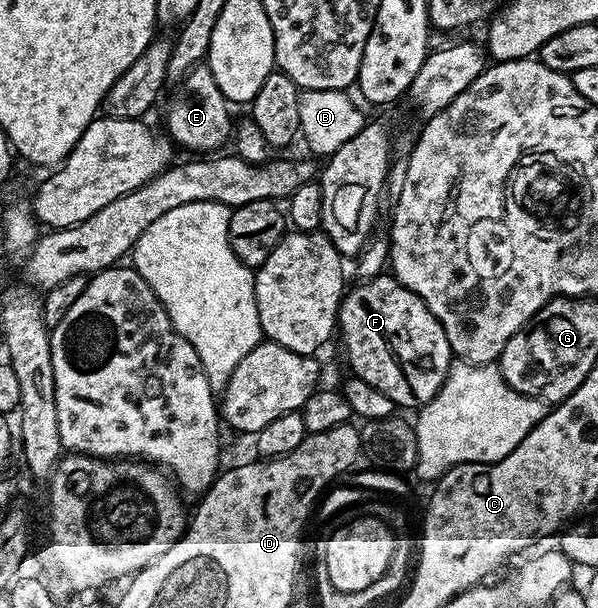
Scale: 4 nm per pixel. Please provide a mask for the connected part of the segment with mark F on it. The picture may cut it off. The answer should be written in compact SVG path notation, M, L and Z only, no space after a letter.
M382 273L356 285L358 287L350 286L344 292L341 308L337 311L339 339L341 335L345 355L353 366L352 374L367 381L367 385L375 385L379 393L387 393L387 397L391 397L391 401L398 408L425 407L439 393L444 379L448 376L450 364L455 359L443 325L437 320L435 313L427 309L423 300L398 279L394 279L392 274Z

